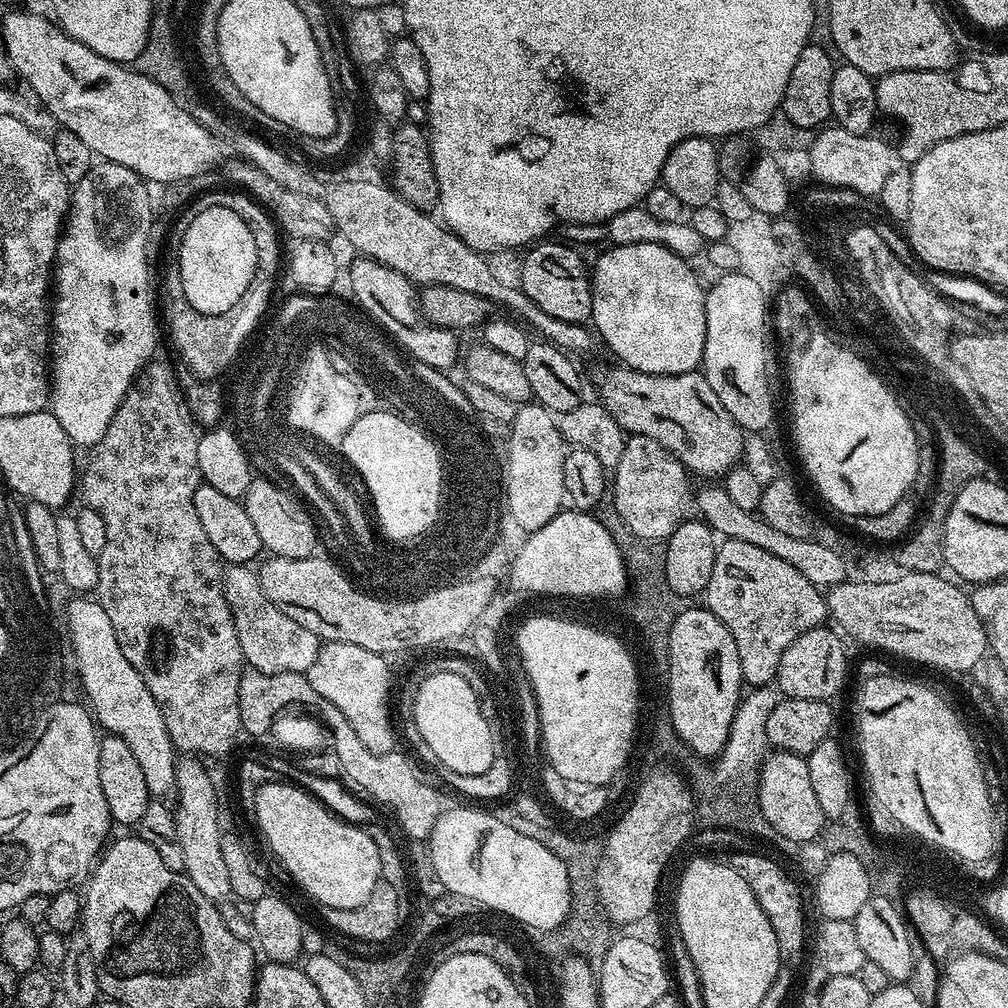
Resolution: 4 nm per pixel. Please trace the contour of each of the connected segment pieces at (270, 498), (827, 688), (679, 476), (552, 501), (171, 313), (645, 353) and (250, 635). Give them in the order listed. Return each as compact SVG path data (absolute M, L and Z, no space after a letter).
M253 478L242 497L246 515L250 517L254 530L258 530L261 549L272 556L282 558L306 558L313 555L317 551L313 513L296 496L297 501L286 489L279 488L274 481L266 479L270 478Z
M811 628L809 632L790 642L790 646L786 646L786 654L782 654L782 662L775 678L779 691L785 697L831 701L832 695L843 686L844 679L848 676L848 656L844 653L843 642L840 641L841 633L829 628Z
M629 435L624 441L622 458L618 458L618 466L610 476L610 499L622 522L638 538L667 541L685 515L684 499L690 496L688 480L689 473L670 450L654 442L654 438Z
M529 402L517 409L511 423L507 498L509 519L527 534L537 532L563 509L566 497L562 467L567 450L557 419L547 408Z
M180 269L176 271L176 280L172 280L172 272L163 273L160 280L162 286L159 285L158 298L162 300L162 324L163 327L165 324L169 338L189 367L189 373L209 382L219 379L218 376L235 360L248 336L253 331L255 333L261 323L261 316L252 312L252 287L248 286L229 310L208 315L190 306L182 288Z
M639 244L638 246L612 246L609 247L609 252L604 252L600 257L596 260L596 269L593 267L590 272L590 279L592 282L592 318L591 323L593 325L596 324L595 331L598 333L600 331L600 336L602 339L608 343L608 348L613 352L614 355L617 356L619 363L621 365L633 368L634 370L638 370L639 372L645 372L646 374L662 374L663 376L669 376L670 374L686 374L687 372L695 372L697 369L703 365L704 362L704 347L706 346L706 306L704 305L704 297L706 295L705 289L702 287L700 289L700 280L698 277L692 273L692 268L687 259L683 256L676 256L670 250L666 250L662 246L658 246L657 244Z
M232 566L224 574L224 597L234 618L234 630L238 630L238 646L242 646L244 662L248 668L257 668L266 674L283 672L308 673L318 658L322 641L287 617L266 594L260 585L260 577L251 567Z

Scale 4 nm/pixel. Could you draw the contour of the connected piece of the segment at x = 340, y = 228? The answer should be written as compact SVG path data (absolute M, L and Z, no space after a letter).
M348 178L332 183L322 194L324 205L330 212L335 231L367 259L385 264L390 270L398 270L416 286L446 286L466 290L470 294L485 296L495 305L505 304L517 317L522 316L541 332L545 341L551 342L569 354L588 352L592 348L593 333L585 325L562 322L562 318L550 318L546 310L538 310L519 287L503 284L496 272L487 264L485 257L466 242L449 232L439 219L431 220L422 208L410 206L385 183Z

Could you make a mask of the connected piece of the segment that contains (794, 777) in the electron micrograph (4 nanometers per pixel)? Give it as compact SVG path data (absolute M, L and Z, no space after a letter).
M769 751L760 767L756 797L769 829L773 833L777 832L784 840L793 840L793 845L816 840L820 836L819 832L826 827L824 815L818 806L818 797L814 794L814 786L810 786L810 770L805 757L795 756L792 752Z

